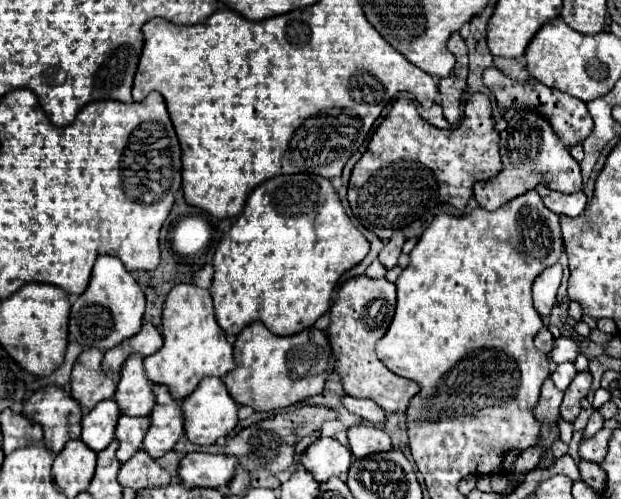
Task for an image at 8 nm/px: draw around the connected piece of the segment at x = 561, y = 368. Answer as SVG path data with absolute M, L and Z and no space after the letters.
M567 361L567 363L557 365L557 369L555 369L555 373L551 375L551 379L553 379L553 383L555 383L555 387L557 387L557 389L565 391L565 389L569 387L569 383L573 381L573 377L575 377L575 375L577 375L575 365Z

